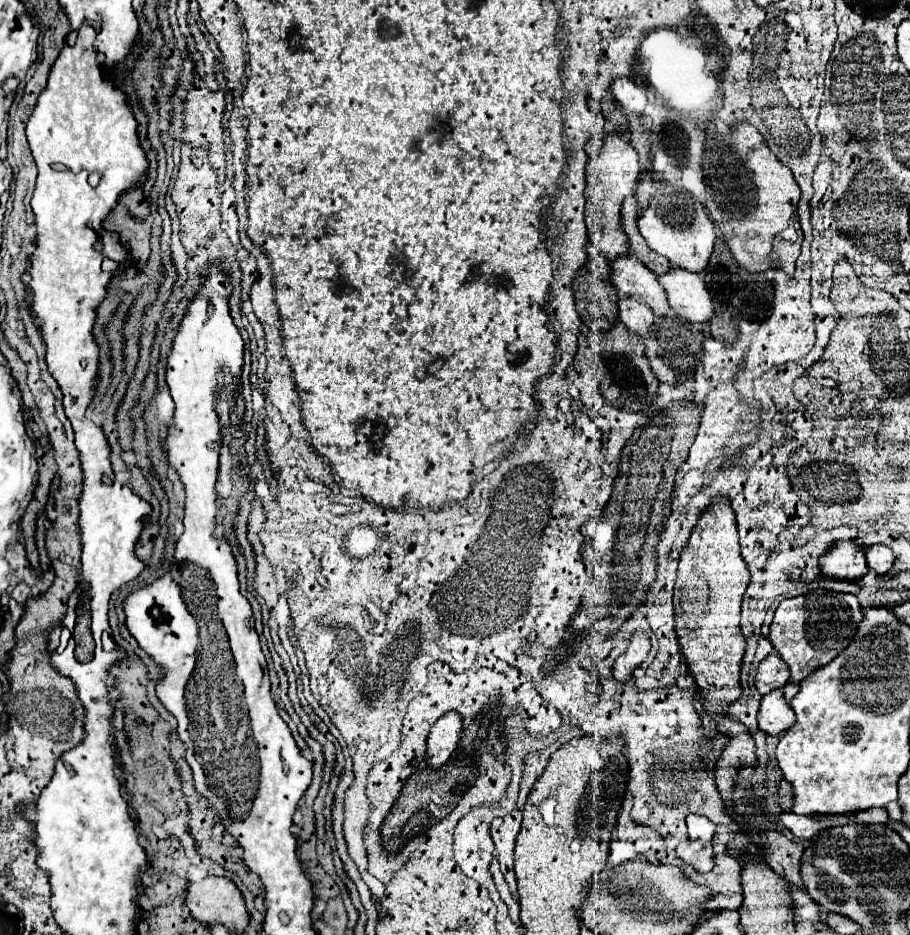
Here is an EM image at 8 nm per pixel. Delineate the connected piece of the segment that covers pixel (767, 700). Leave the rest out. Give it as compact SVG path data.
M776 689L762 697L760 711L758 711L758 727L766 735L780 735L790 729L796 721L796 715L788 701L782 695L782 689Z

